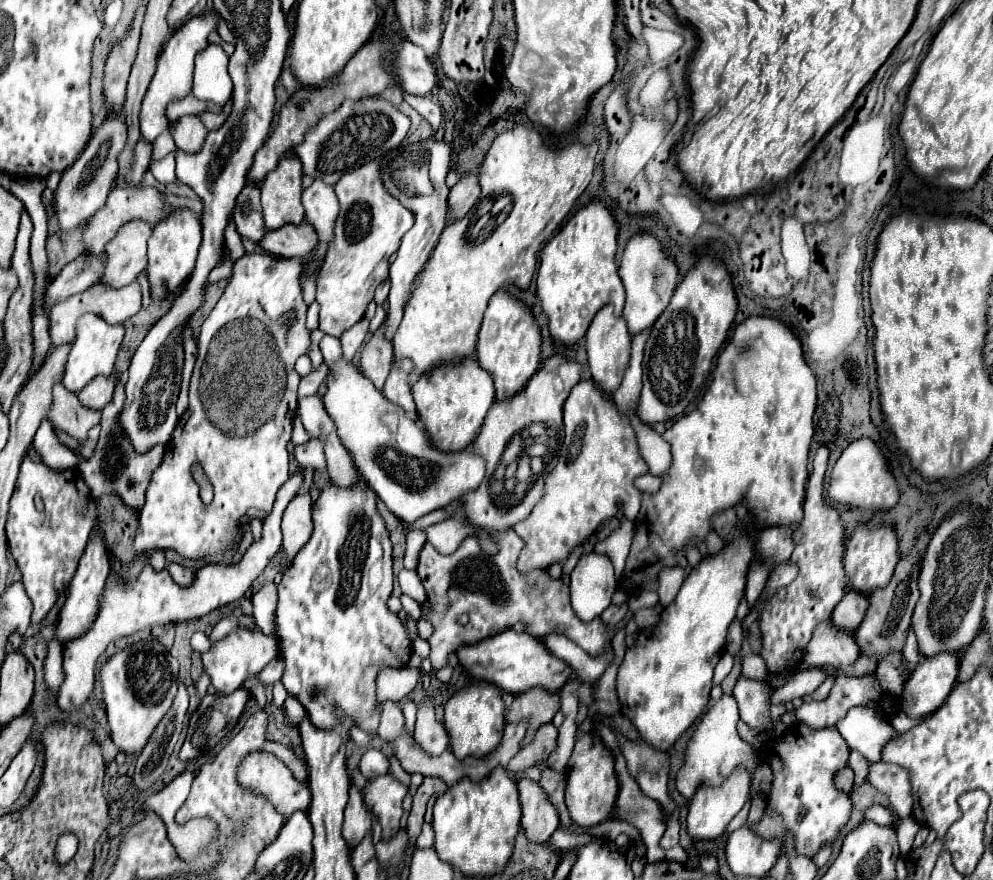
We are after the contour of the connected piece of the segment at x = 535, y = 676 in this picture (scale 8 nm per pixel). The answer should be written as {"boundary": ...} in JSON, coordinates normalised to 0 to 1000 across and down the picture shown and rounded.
{"boundary":[[[516,715],[497,722],[495,726],[487,726],[475,735],[463,735],[459,744],[463,749],[463,756],[475,769],[491,776],[497,774],[497,778],[516,790],[530,788],[538,781],[546,781],[552,788],[560,788],[576,769],[576,760],[572,760],[572,756],[566,749],[560,749],[544,726],[532,719],[520,719]]]}

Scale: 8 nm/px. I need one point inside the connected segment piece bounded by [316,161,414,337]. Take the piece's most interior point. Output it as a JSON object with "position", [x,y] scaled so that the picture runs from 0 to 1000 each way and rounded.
{"position":[374,253]}

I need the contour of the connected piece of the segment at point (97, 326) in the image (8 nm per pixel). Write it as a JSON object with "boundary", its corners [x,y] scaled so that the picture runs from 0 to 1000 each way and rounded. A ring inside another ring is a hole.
{"boundary":[[[89,356],[89,358],[81,360],[79,369],[77,369],[77,385],[75,385],[75,390],[70,394],[70,401],[68,401],[62,438],[73,447],[81,447],[87,440],[87,435],[93,433],[95,428],[113,426],[123,383],[125,383],[125,372],[123,369],[111,369],[95,356]]]}

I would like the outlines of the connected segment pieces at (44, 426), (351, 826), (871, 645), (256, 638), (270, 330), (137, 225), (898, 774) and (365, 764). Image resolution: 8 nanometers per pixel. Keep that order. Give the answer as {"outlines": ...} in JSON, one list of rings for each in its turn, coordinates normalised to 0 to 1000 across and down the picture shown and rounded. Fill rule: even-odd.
{"outlines":[[[[46,476],[40,481],[34,497],[34,510],[48,531],[57,535],[78,532],[81,525],[78,517],[58,501],[52,483]]],[[[354,890],[352,908],[350,908],[350,915],[348,915],[348,922],[346,922],[346,953],[350,953],[350,958],[356,963],[373,944],[373,935],[375,933],[371,928],[365,901]]],[[[918,622],[916,628],[910,628],[906,633],[894,667],[876,674],[874,697],[866,708],[866,713],[862,715],[862,731],[866,731],[868,742],[882,744],[884,749],[888,749],[896,740],[908,740],[912,728],[912,717],[916,713],[918,694],[924,683],[924,653],[926,653],[926,631],[924,624]]],[[[240,715],[230,719],[226,726],[213,733],[211,740],[203,742],[203,758],[209,765],[213,778],[222,790],[232,790],[234,785],[242,783],[248,772],[260,767],[276,747],[280,744],[278,726],[266,722],[264,717],[248,717]]],[[[256,288],[256,290],[246,290],[242,292],[240,297],[236,297],[236,306],[234,306],[234,315],[226,328],[226,335],[222,338],[222,342],[218,344],[218,349],[213,351],[213,356],[209,358],[209,363],[203,367],[203,376],[201,376],[201,383],[199,383],[199,410],[197,410],[197,417],[195,417],[195,424],[193,424],[193,433],[191,433],[191,442],[189,442],[189,451],[191,451],[191,460],[187,465],[187,469],[183,472],[181,481],[177,483],[175,492],[173,492],[173,499],[167,503],[167,515],[165,515],[165,522],[161,526],[161,531],[155,535],[153,540],[153,547],[151,547],[151,553],[147,558],[147,572],[145,576],[139,581],[139,603],[137,603],[137,610],[135,610],[135,626],[139,631],[147,631],[151,626],[157,626],[157,624],[175,624],[177,628],[181,628],[183,633],[189,633],[189,635],[199,635],[199,633],[207,633],[207,631],[216,631],[216,628],[226,628],[228,624],[232,624],[236,619],[236,615],[242,610],[240,606],[240,590],[244,590],[248,583],[260,583],[260,585],[266,585],[272,581],[274,572],[276,572],[276,565],[280,560],[280,556],[288,549],[288,544],[292,542],[290,538],[290,513],[288,513],[288,503],[292,501],[292,490],[294,490],[294,474],[298,469],[298,463],[300,463],[300,456],[298,456],[298,442],[300,442],[300,433],[302,428],[298,426],[296,422],[296,413],[300,406],[304,403],[310,403],[312,399],[312,376],[306,372],[306,365],[308,365],[308,344],[304,342],[304,331],[302,331],[302,313],[306,308],[306,301],[304,301],[304,294],[302,292],[294,292],[294,294],[280,294],[280,292],[274,292],[274,290],[268,290],[268,288]],[[290,353],[298,353],[298,367],[292,372],[292,374],[286,374],[282,369],[282,363],[286,356]],[[205,463],[213,463],[213,467],[218,467],[218,483],[209,476],[209,472],[205,472]],[[195,528],[203,528],[205,535],[207,535],[207,542],[209,542],[209,549],[213,551],[216,556],[216,572],[211,574],[205,574],[203,567],[201,567],[201,560],[199,560],[199,549],[193,540],[193,531]]],[[[129,251],[107,278],[105,322],[113,326],[131,324],[147,306],[147,276],[153,269],[153,256],[147,251]]],[[[886,865],[882,869],[876,869],[872,888],[896,906],[898,919],[904,922],[906,931],[916,926],[918,901],[914,894],[914,876],[906,876],[906,872],[898,872]]],[[[373,851],[373,853],[367,856],[367,860],[365,860],[361,874],[363,874],[363,878],[365,878],[369,885],[387,881],[387,878],[391,878],[391,865],[389,865],[389,858],[387,858],[385,853]]]]}

